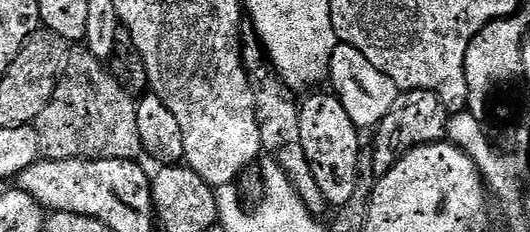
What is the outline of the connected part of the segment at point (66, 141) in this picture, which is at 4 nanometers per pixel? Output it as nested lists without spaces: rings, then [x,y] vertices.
[[[85,50],[69,51],[68,60],[64,64],[64,72],[60,75],[60,81],[56,83],[54,94],[50,98],[50,102],[46,106],[46,110],[42,110],[42,114],[38,114],[34,127],[38,130],[38,142],[40,143],[40,155],[45,160],[134,160],[139,161],[144,156],[142,150],[142,142],[138,138],[138,114],[136,113],[136,100],[133,93],[128,92],[122,86],[116,87],[116,110],[96,110],[96,96],[94,96],[94,88],[98,84],[102,84],[102,78],[110,78],[111,72],[97,57],[93,56]]]

